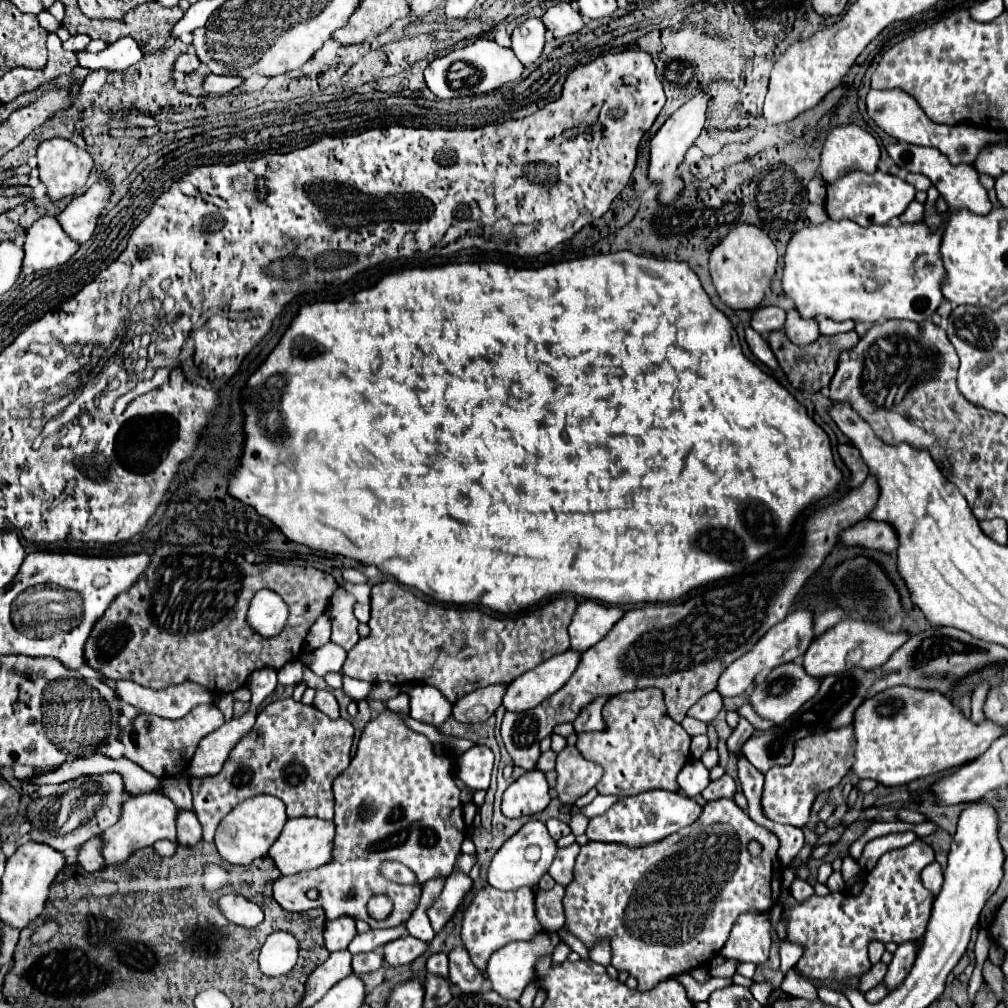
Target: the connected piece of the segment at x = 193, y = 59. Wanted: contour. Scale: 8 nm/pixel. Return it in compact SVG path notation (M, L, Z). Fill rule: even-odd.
M184 53L184 55L180 55L180 59L176 59L174 71L192 73L192 71L198 69L198 65L200 65L200 61L198 61L198 57L194 53Z

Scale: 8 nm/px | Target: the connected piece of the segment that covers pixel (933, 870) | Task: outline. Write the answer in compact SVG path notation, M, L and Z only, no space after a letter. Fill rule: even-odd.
M934 861L934 863L930 863L928 867L924 867L924 871L922 871L922 883L924 883L924 887L936 897L938 893L940 893L940 887L942 887L942 883L944 883L944 875L943 869L940 869L940 865Z

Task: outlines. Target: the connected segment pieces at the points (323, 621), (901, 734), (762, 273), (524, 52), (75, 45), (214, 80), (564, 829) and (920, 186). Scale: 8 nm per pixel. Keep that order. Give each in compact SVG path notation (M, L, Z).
M322 613L320 619L312 625L308 637L306 637L306 645L304 649L318 649L322 645L326 645L330 641L331 636L331 621L328 613Z
M890 687L870 699L866 699L854 715L852 721L854 735L856 735L856 757L852 765L852 773L858 779L874 779L880 785L904 785L918 777L928 777L934 773L940 773L944 769L962 765L966 761L972 761L980 757L990 743L1004 735L1004 731L990 721L984 721L980 725L972 723L962 715L958 707L954 707L944 695L936 691L918 691L912 687Z
M740 225L732 229L710 253L710 275L720 299L734 311L754 311L762 305L766 291L776 275L778 251L772 239L754 225Z
M536 17L526 19L512 33L512 51L524 65L530 65L542 55L546 43L544 37L546 37L546 27L542 19Z
M74 35L74 37L70 37L68 41L64 41L64 49L78 53L78 51L82 51L88 43L90 43L90 37L88 37L88 35Z
M208 75L204 79L204 93L206 95L226 95L234 91L242 83L240 77L226 77L226 75Z
M548 819L546 827L548 827L548 833L552 835L552 839L556 839L556 841L570 833L570 827L566 823L562 823L560 819Z
M908 173L908 175L906 175L906 181L908 181L910 185L914 185L918 191L928 191L928 187L930 187L930 179L924 177L924 175Z

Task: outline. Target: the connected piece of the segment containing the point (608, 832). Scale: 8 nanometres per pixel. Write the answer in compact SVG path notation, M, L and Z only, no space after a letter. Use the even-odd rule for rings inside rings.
M646 791L644 795L636 795L636 797L622 797L604 815L592 817L586 829L586 837L590 841L616 841L616 843L626 843L630 847L638 847L664 839L670 833L694 823L700 813L702 807L694 799L682 793Z

